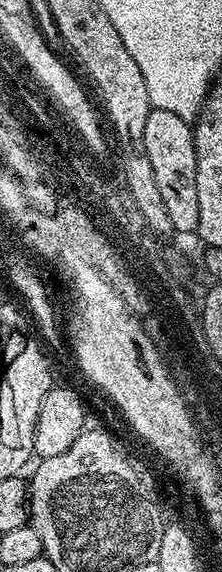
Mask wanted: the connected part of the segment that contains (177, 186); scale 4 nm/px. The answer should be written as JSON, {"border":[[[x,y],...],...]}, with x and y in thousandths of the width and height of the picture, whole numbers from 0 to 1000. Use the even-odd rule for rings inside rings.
{"border":[[[676,191],[662,217],[644,222],[649,274],[680,280],[680,301],[698,301],[698,322],[734,341],[734,358],[752,364],[752,379],[770,383],[784,404],[806,411],[883,404],[896,392],[896,334],[878,330],[878,245],[869,222],[824,203],[788,203],[788,196],[734,196]]]}

